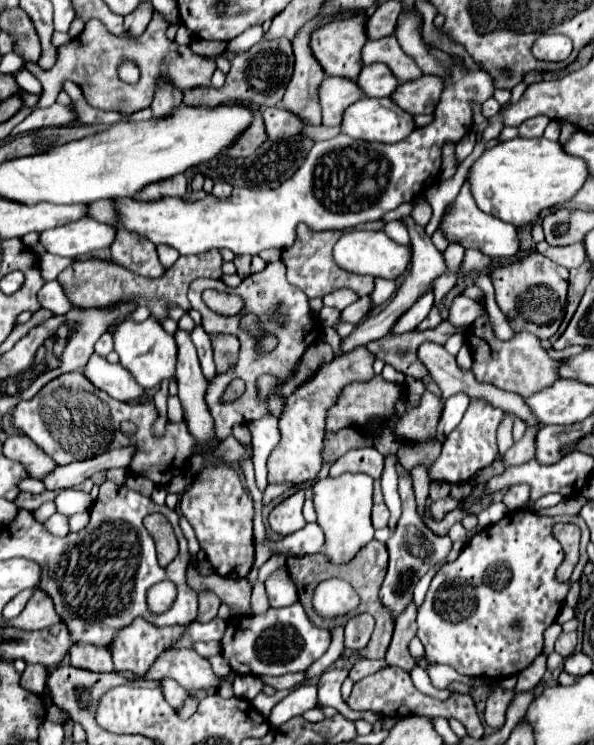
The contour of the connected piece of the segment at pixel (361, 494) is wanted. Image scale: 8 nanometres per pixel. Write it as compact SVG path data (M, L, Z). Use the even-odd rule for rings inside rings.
M344 472L336 478L322 478L314 484L314 508L318 514L318 524L326 534L324 554L334 564L348 562L362 546L366 546L374 536L374 526L370 522L372 510L372 484L374 480L366 474Z

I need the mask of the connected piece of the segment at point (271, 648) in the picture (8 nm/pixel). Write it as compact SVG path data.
M296 602L286 608L270 608L270 612L260 616L232 618L220 644L222 656L236 674L282 676L288 672L304 672L316 662L330 646L330 632L312 626L304 608Z

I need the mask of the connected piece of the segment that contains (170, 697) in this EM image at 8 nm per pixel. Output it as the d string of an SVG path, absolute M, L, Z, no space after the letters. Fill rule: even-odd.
M160 680L160 686L162 686L162 694L166 698L166 702L172 706L172 708L178 708L182 706L182 702L186 700L188 692L184 688L180 688L180 684L176 684L176 680Z

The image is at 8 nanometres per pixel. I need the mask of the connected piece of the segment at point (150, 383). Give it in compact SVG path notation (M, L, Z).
M148 318L144 322L124 322L114 332L114 350L120 356L120 364L132 372L136 382L144 388L156 388L164 380L172 380L176 374L176 362L178 362L178 348L174 336L164 332L164 328Z

